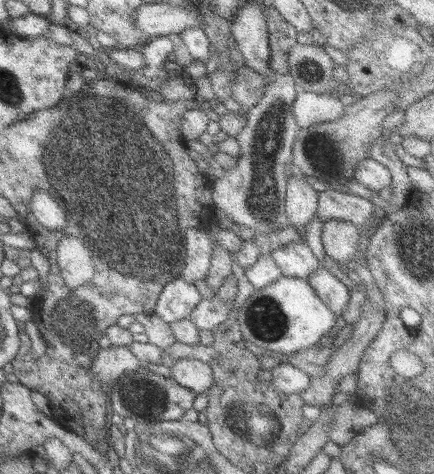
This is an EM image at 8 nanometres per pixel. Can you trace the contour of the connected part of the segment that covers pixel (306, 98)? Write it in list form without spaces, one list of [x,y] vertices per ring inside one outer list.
[[[298,91],[292,104],[293,116],[300,128],[337,120],[344,115],[345,106],[337,93],[317,94]]]

